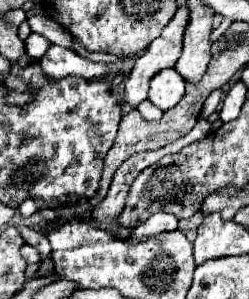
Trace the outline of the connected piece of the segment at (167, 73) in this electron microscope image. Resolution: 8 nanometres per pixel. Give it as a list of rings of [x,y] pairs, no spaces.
[[[174,68],[162,70],[162,72],[158,72],[158,76],[152,78],[148,100],[156,108],[166,112],[166,110],[174,108],[182,96],[184,96],[184,78],[178,76],[178,72]]]

